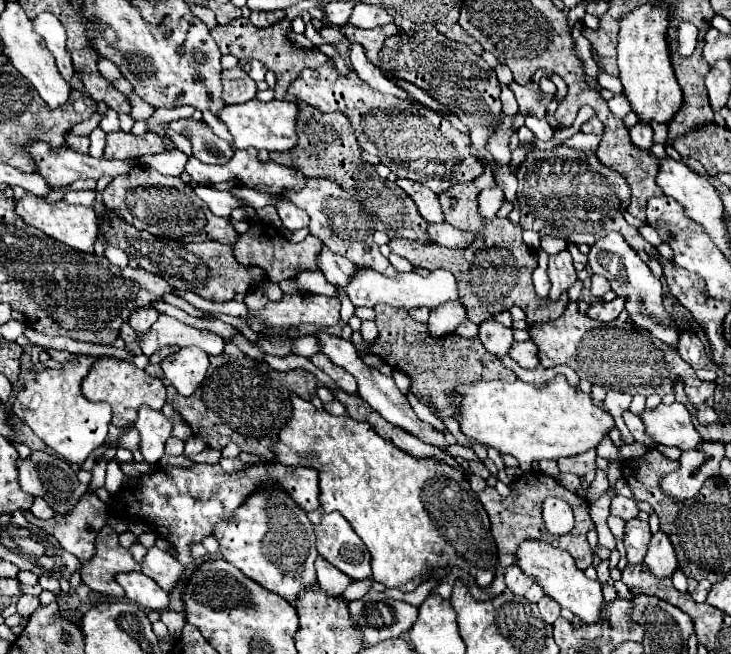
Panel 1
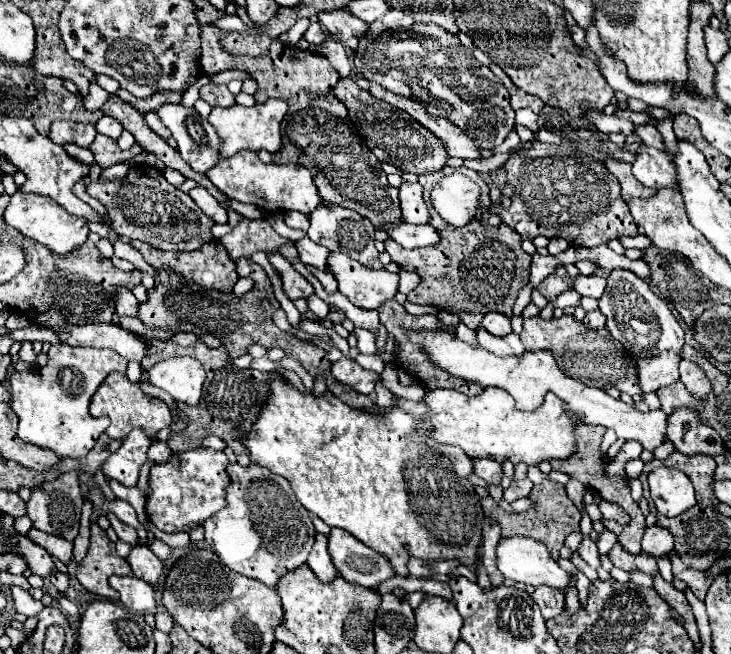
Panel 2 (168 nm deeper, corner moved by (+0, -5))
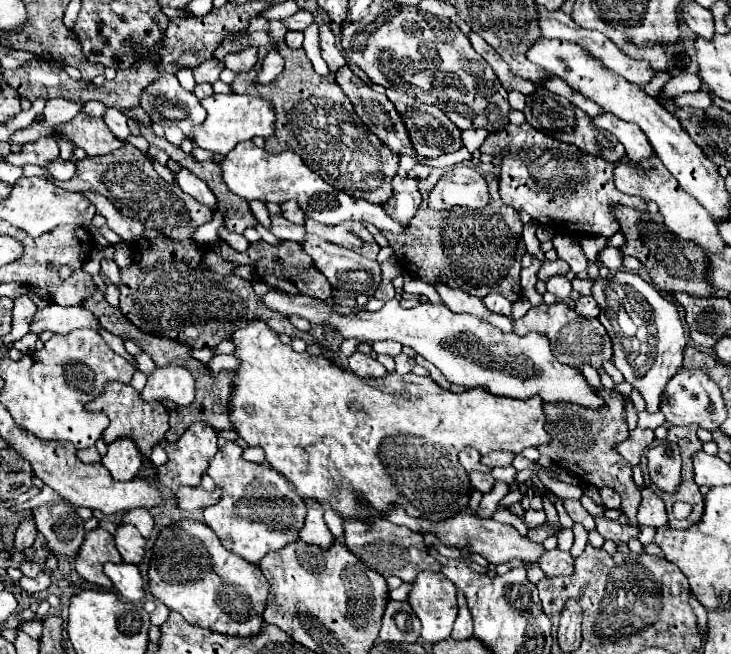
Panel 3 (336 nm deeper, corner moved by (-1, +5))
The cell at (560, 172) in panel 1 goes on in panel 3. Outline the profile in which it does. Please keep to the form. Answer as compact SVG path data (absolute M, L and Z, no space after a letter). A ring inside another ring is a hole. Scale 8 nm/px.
M508 124L504 130L488 134L486 142L480 146L486 154L502 154L502 148L510 150L510 154L502 158L502 202L530 214L530 218L546 230L612 236L620 230L612 206L644 204L642 198L626 196L616 190L612 162L576 150L576 146L568 146L556 138L548 138L548 134L540 134L540 130L534 130L530 124Z

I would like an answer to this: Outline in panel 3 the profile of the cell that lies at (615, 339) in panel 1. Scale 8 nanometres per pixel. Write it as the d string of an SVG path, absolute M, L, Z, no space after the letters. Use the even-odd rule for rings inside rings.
M556 302L552 306L540 304L536 308L530 308L522 318L514 320L514 332L518 336L538 332L550 338L552 352L556 354L556 360L574 368L582 368L582 364L590 364L596 370L604 370L602 364L606 360L612 360L612 340L606 334L606 328L598 322L598 318L580 318L576 310L570 304Z

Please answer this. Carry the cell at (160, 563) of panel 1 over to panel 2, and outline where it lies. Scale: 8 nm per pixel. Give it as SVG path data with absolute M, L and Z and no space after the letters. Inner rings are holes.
M133 546L133 550L127 556L127 562L133 570L133 574L149 584L155 584L163 572L163 562L147 548L147 546Z

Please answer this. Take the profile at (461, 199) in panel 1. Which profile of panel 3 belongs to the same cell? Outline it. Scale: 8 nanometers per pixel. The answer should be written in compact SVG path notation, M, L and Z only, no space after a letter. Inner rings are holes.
M430 172L426 180L418 180L424 202L412 220L410 230L406 230L406 234L384 232L394 250L396 262L430 286L436 286L434 282L444 282L446 286L468 292L476 298L498 292L510 302L516 302L520 298L520 258L526 252L526 244L522 240L524 224L518 210L500 200L498 180L492 174L484 174L490 194L490 204L484 210L468 214L460 214L460 210L434 212L428 208L428 192L438 178L440 172Z

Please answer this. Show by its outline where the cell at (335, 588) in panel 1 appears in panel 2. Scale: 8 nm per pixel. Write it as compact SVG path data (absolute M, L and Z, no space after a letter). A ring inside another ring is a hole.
M317 534L315 536L315 546L309 554L309 560L307 560L309 568L313 568L313 572L323 580L333 580L333 576L337 574L335 572L335 566L333 566L333 560L329 556L329 550L327 550L327 536L323 534Z

